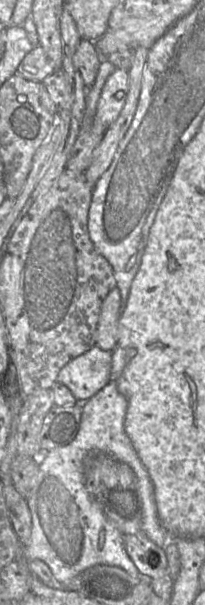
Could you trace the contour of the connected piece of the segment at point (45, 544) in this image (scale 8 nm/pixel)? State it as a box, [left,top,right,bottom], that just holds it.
[20,381,173,588]

